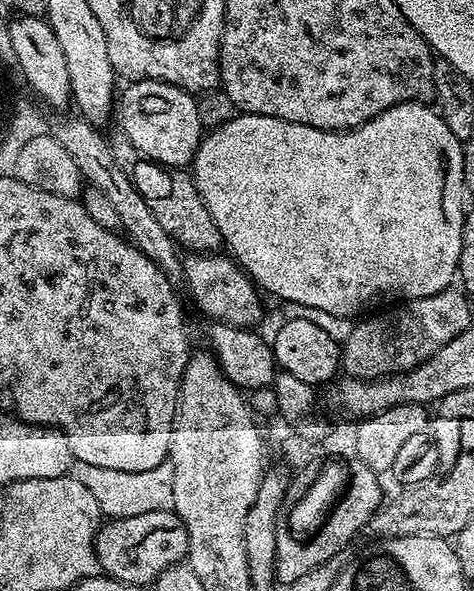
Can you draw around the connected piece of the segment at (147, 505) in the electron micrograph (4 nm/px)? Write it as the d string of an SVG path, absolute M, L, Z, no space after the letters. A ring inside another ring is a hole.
M74 460L69 474L96 497L100 512L111 519L128 519L131 516L140 516L141 513L166 511L172 508L173 477L171 466L167 463L144 472L127 473L124 470L103 469L101 466Z

